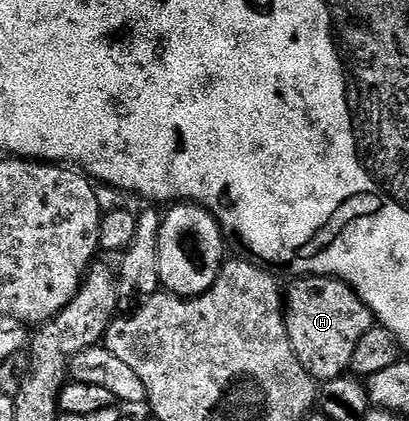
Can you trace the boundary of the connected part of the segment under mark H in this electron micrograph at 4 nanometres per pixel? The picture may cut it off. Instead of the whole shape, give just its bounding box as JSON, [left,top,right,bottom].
[284,275,376,384]

